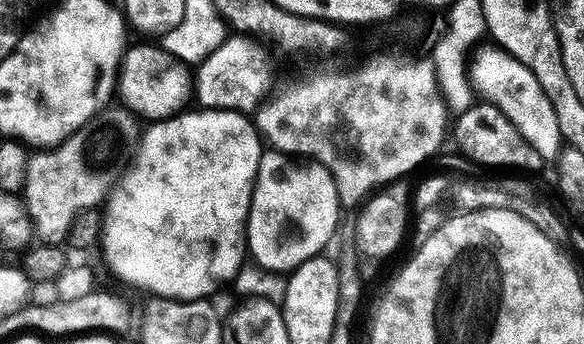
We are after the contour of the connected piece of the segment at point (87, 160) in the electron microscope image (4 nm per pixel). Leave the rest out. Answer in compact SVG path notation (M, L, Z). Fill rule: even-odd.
M109 107L103 110L95 119L70 134L65 141L29 156L28 165L46 167L46 181L50 181L50 189L22 189L24 210L32 221L35 236L41 242L59 246L77 220L76 213L95 209L101 204L100 181L92 172L102 168L111 159L116 144L123 137L135 138L138 133L137 118L127 108L119 108Z

